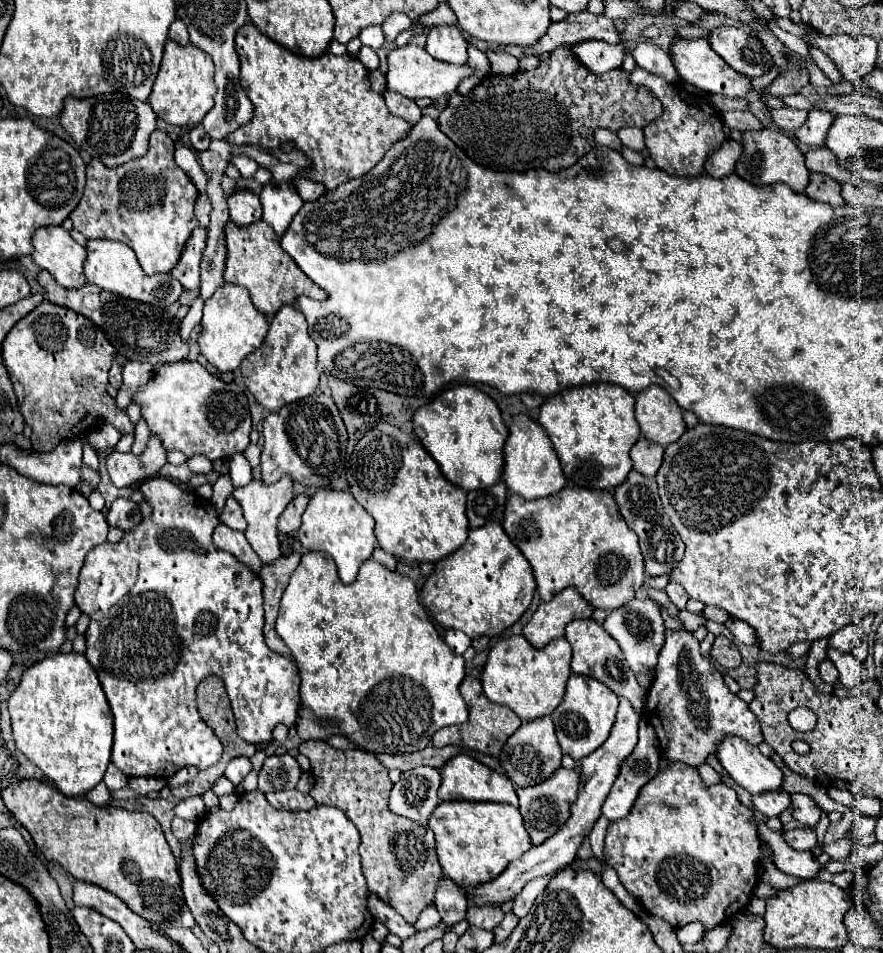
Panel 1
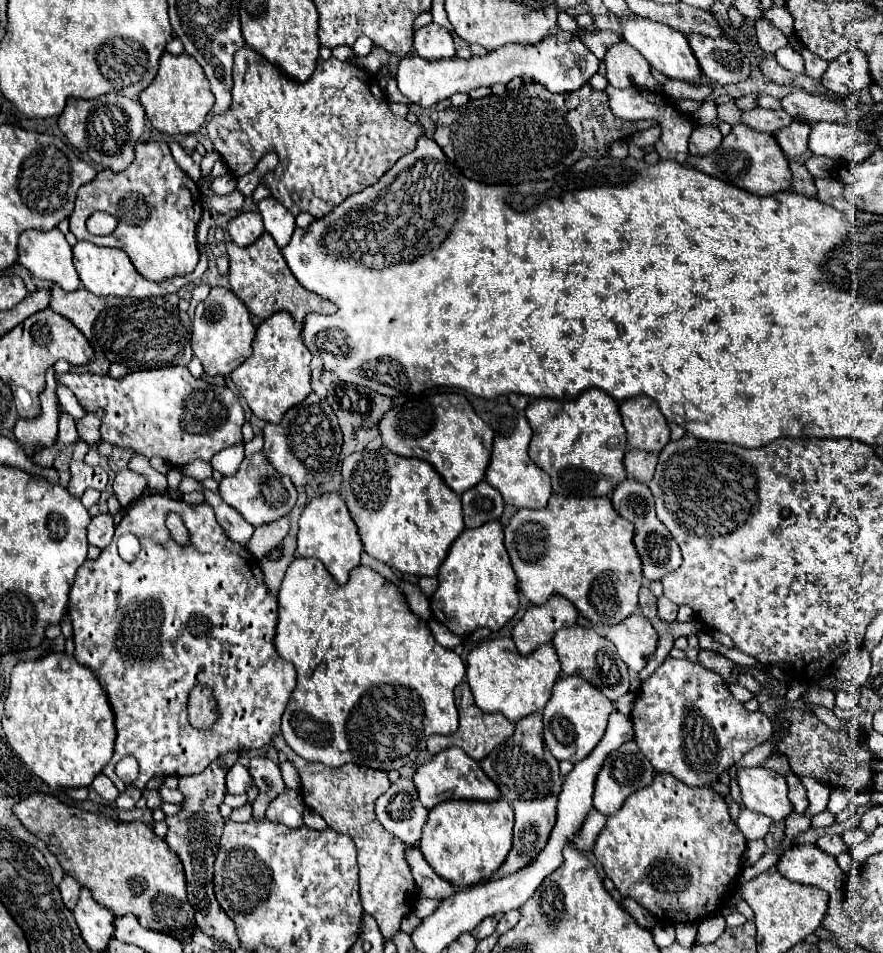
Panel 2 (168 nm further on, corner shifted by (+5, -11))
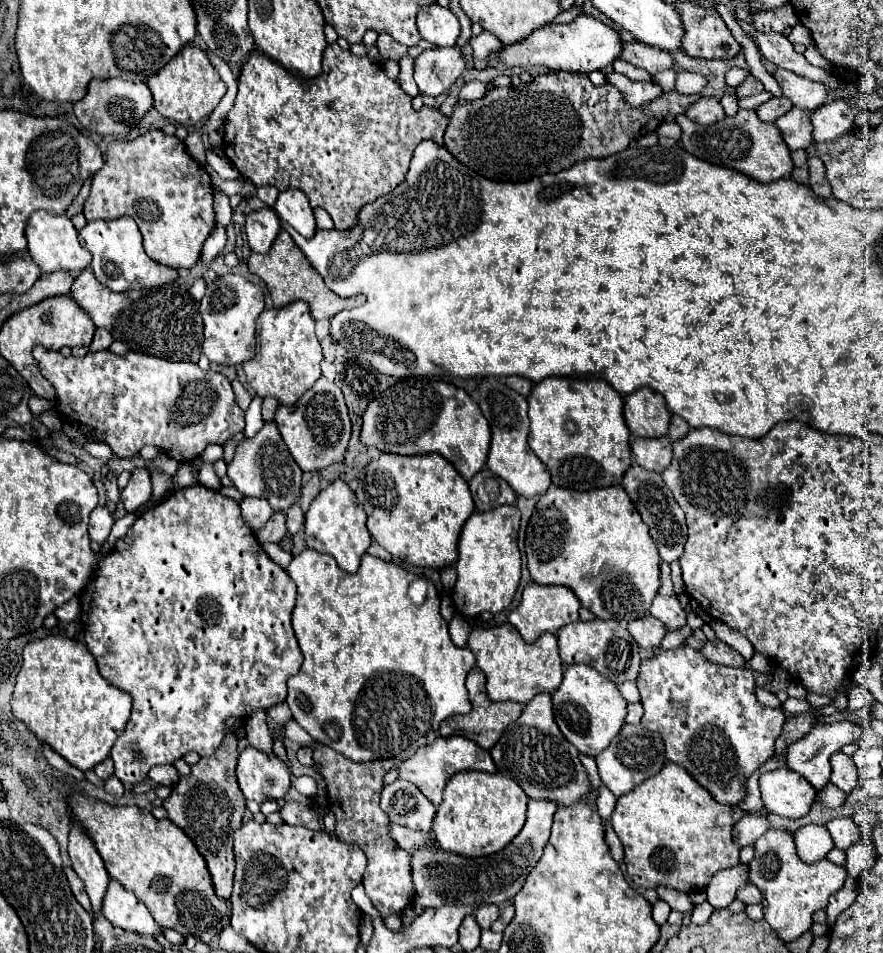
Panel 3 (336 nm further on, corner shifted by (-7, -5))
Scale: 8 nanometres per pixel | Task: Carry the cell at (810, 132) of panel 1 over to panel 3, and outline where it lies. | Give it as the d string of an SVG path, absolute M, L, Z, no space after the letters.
M793 108L785 116L781 116L777 122L777 128L783 134L785 144L789 150L807 150L813 144L813 124L809 124L809 112L801 108Z

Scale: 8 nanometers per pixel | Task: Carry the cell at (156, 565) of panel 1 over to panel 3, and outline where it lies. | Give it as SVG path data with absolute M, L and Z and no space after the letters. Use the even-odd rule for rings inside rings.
M193 484L185 490L175 492L167 500L143 512L135 520L135 524L129 528L127 536L117 540L111 554L99 562L97 572L81 592L79 602L81 602L81 624L83 624L85 644L87 644L87 650L93 654L101 676L109 680L113 686L119 686L133 696L133 712L131 712L129 724L125 732L119 736L119 740L115 742L115 746L111 748L111 758L115 762L115 776L125 784L139 784L141 780L147 778L153 766L173 764L175 760L183 758L187 752L197 752L199 756L211 756L221 746L221 740L225 740L225 736L233 732L233 728L227 726L229 718L237 722L245 722L249 714L253 714L255 710L269 712L269 708L273 708L275 704L285 702L287 680L289 676L297 674L301 668L303 656L301 656L295 632L291 628L291 612L295 604L293 580L279 564L275 564L263 552L251 528L241 520L239 504L231 498L225 498L221 492L209 490L199 484ZM133 752L141 752L143 760L133 762Z

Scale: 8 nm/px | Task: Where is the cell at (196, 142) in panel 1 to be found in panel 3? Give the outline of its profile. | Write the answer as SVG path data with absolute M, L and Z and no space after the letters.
M207 150L207 162L211 166L215 166L215 170L217 170L217 173L223 180L240 177L239 171L231 162L227 162L225 158L218 156L215 152L211 152L211 150Z

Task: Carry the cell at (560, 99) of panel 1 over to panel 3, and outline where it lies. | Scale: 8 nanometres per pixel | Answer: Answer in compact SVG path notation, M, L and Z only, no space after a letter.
M553 72L535 76L529 84L521 84L519 88L511 88L505 100L499 100L499 88L489 90L487 96L475 102L457 102L453 106L453 116L449 118L449 126L445 132L445 148L465 166L475 170L477 174L489 180L507 180L507 182L523 182L543 174L557 174L561 170L571 168L575 162L587 158L605 158L609 154L621 152L629 146L631 138L637 134L649 132L653 126L651 122L659 116L659 124L669 116L675 118L685 114L689 104L695 104L700 95L685 95L679 92L665 92L659 102L651 104L651 112L633 110L623 102L621 92L611 86L593 86L587 76L581 74L567 74L567 72Z

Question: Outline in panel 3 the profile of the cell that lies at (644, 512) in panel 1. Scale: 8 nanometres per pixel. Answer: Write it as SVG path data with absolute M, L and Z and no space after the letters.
M633 464L623 480L621 480L625 492L629 494L631 502L635 504L637 512L641 514L643 522L651 528L651 538L655 540L657 548L659 548L659 556L663 562L671 564L675 560L681 558L683 554L683 548L685 548L685 542L687 542L687 524L685 524L685 516L681 512L681 508L677 506L673 494L669 492L669 488L665 486L661 474L657 472L649 472L645 468L639 468L637 464Z

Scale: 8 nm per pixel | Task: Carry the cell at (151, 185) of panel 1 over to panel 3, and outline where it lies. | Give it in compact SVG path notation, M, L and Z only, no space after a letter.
M151 130L133 142L119 140L109 146L105 166L91 180L91 194L85 202L83 214L87 222L131 216L143 234L143 246L149 258L171 268L191 268L197 264L201 246L215 226L211 176L207 174L205 166L187 154L185 144L177 136L167 136L161 130Z

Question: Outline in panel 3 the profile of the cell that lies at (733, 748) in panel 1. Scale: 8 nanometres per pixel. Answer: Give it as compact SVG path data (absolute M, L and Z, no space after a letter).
M777 768L761 774L759 790L767 812L785 818L805 816L817 794L817 790L801 774L789 768Z

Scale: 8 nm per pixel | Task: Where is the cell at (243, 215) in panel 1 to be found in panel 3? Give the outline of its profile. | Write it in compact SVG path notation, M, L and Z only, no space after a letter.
M261 208L247 216L245 234L253 252L267 252L279 230L281 224L273 208Z

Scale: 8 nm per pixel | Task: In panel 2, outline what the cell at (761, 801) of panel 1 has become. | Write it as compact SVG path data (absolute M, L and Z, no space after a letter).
M743 808L735 824L737 824L737 828L741 830L741 834L745 836L745 840L749 842L749 840L763 838L763 836L769 832L771 818L765 818L763 814L757 814L757 812L753 812L753 810Z

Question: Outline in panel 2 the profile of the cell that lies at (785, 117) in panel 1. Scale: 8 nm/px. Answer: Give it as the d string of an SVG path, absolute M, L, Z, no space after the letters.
M753 108L743 112L741 122L757 132L777 132L779 128L787 126L793 122L793 118L789 118L789 114L785 114L785 110L765 110L765 108Z

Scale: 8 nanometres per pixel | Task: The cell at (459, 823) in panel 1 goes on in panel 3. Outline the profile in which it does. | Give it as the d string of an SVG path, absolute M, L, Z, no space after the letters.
M459 772L455 774L437 808L433 834L445 852L457 852L465 858L489 856L505 848L523 828L527 796L511 778L487 772Z

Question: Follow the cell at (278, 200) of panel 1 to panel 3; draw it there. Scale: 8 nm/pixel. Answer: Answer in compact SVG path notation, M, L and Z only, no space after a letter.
M285 190L279 194L273 210L281 222L293 226L301 236L311 238L315 232L315 218L309 200L301 190Z

